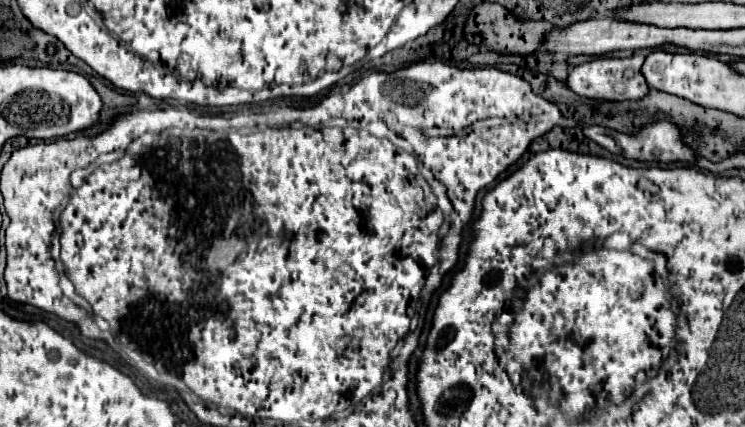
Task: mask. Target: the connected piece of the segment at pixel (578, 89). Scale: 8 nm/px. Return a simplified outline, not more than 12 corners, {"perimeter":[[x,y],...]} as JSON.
{"perimeter":[[597,57],[569,71],[567,85],[589,99],[639,99],[649,87],[645,57]]}

